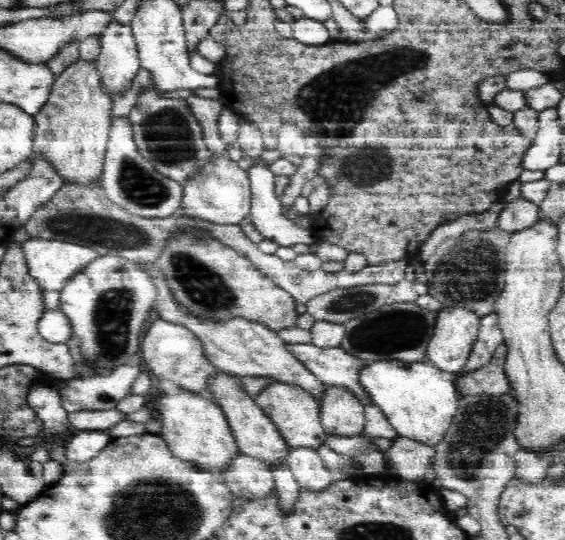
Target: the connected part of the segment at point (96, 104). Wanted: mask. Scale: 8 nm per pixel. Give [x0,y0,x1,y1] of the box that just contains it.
[33,58,113,182]

